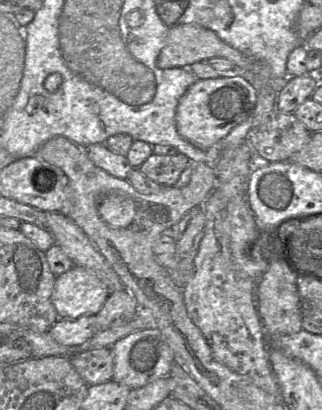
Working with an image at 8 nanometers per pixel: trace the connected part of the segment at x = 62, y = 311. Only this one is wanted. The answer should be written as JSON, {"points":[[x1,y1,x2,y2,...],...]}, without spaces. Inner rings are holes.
{"points":[[73,266,56,277,52,303,59,319,94,316,104,306,110,292,90,270]]}

